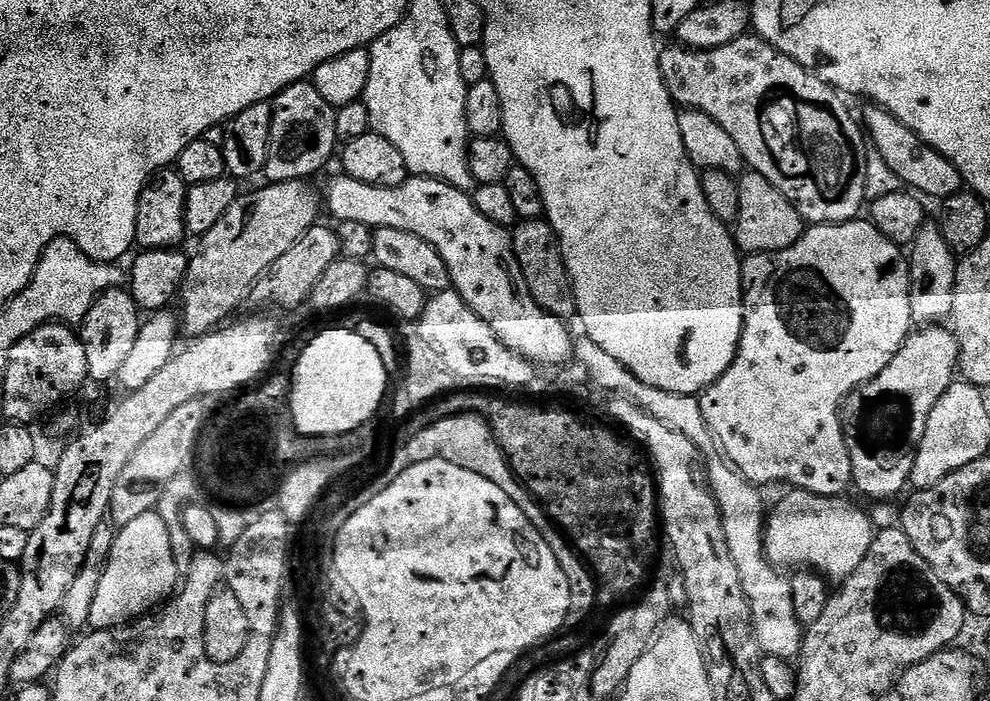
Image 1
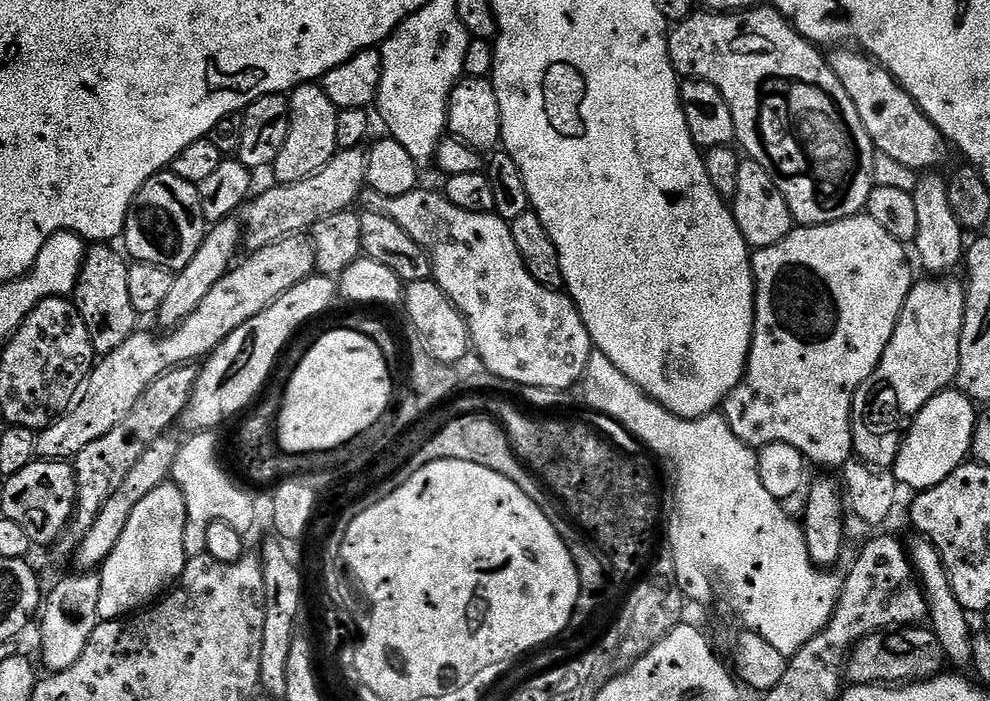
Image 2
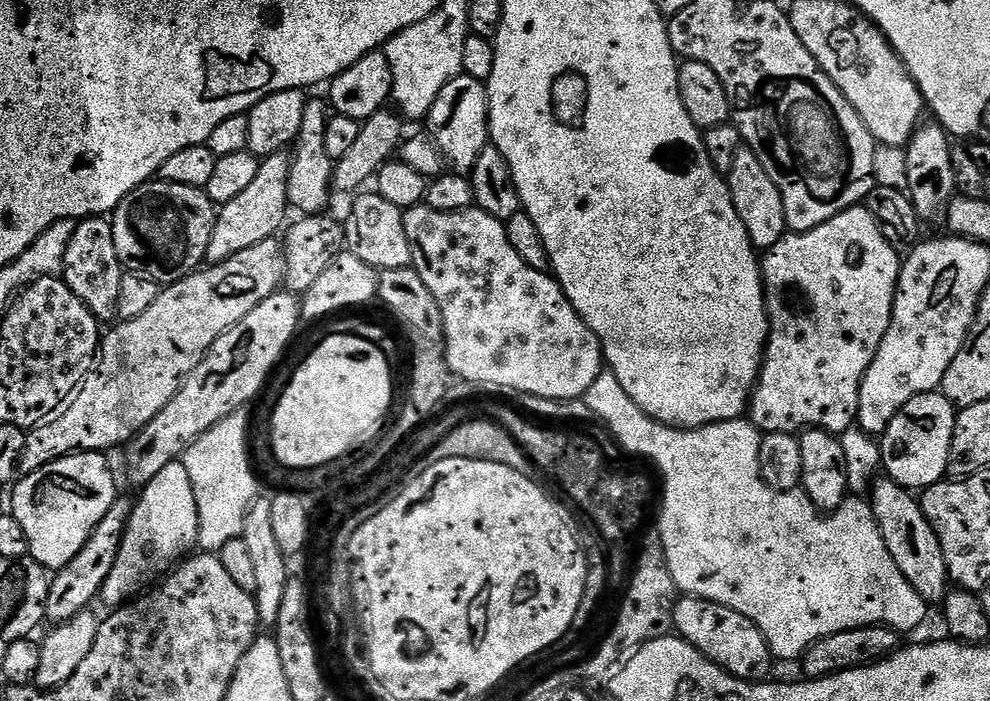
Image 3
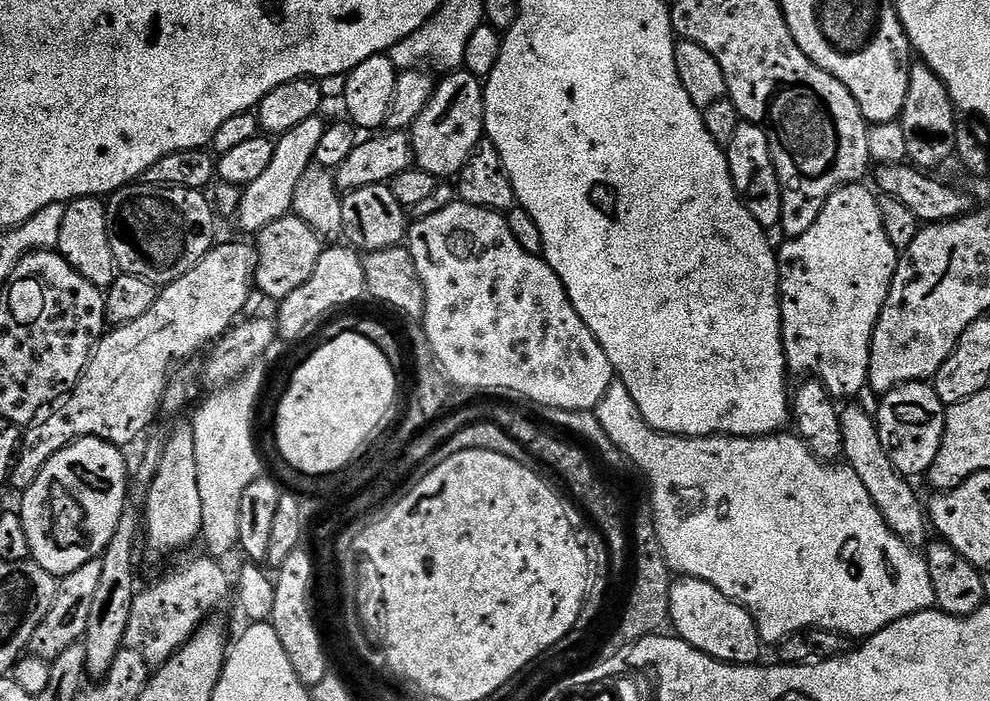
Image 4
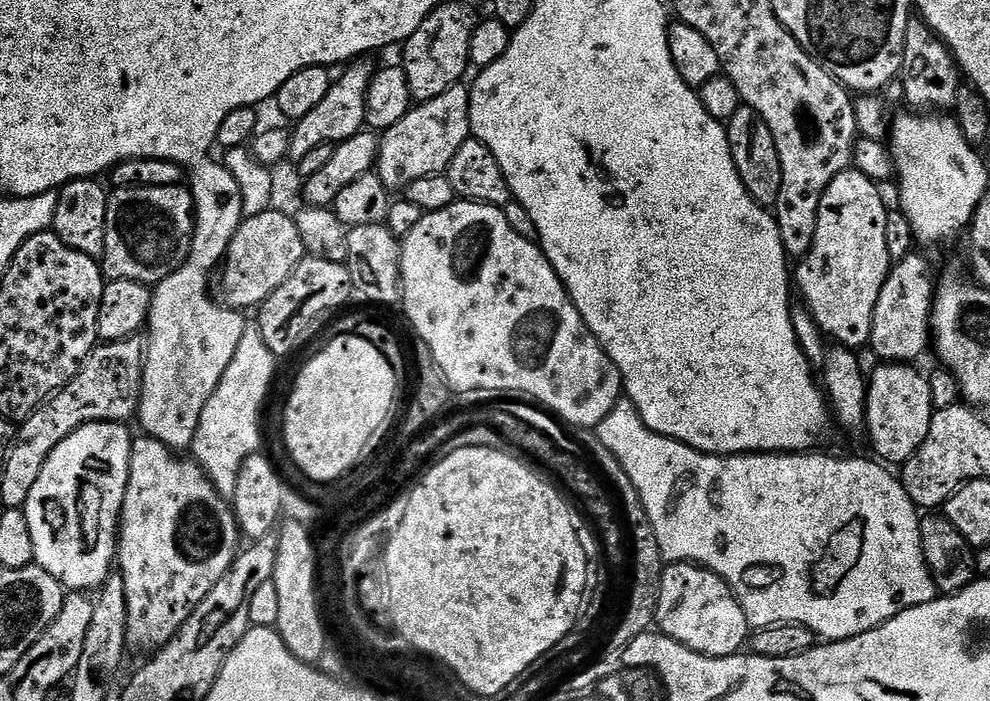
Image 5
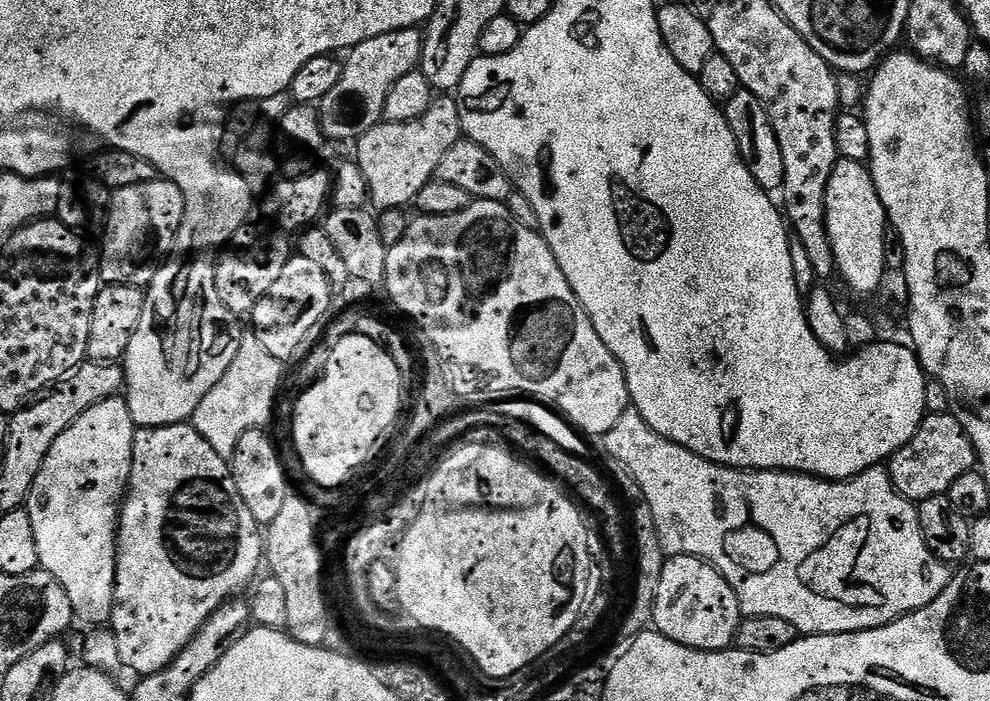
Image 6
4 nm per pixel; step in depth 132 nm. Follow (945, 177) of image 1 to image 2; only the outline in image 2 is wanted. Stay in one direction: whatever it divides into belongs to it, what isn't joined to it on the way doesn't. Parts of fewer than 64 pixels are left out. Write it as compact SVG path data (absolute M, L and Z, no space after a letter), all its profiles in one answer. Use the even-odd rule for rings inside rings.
M833 51L830 63L838 82L842 82L846 94L850 94L850 102L854 102L854 110L858 110L858 118L862 118L862 126L866 126L866 134L870 134L877 153L913 170L939 169L936 167L947 158L950 145L934 122L926 118L912 96L883 66L867 55L847 56L844 52L847 51Z

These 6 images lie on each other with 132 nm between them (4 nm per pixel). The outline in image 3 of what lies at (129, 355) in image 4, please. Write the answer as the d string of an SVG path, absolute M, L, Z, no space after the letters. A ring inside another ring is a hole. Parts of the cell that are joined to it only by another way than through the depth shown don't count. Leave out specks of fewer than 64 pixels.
M279 239L263 240L258 246L250 246L250 250L242 250L242 254L234 254L234 258L226 258L220 264L201 267L186 278L167 285L158 294L158 302L144 311L139 318L120 320L115 326L103 333L100 347L94 357L88 377L80 388L78 398L70 410L61 412L37 428L27 429L26 450L22 450L20 472L27 474L42 470L50 462L63 456L71 456L73 452L104 452L108 448L127 445L133 436L141 430L178 394L184 380L196 369L198 362L214 346L214 342L228 328L232 328L258 302L270 298L284 284L284 245Z

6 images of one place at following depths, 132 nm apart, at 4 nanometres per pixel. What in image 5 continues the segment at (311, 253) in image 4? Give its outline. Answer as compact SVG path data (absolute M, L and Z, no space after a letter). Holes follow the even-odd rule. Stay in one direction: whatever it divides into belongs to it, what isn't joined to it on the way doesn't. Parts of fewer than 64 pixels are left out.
M269 210L253 217L245 216L222 261L224 281L221 282L220 288L224 291L223 303L233 310L259 309L260 305L266 302L266 298L270 298L270 294L274 294L274 290L278 290L278 286L282 286L282 282L286 282L286 278L290 278L290 274L296 269L298 262L304 260L305 255L302 234L298 234L295 219L289 213L287 216L284 212Z

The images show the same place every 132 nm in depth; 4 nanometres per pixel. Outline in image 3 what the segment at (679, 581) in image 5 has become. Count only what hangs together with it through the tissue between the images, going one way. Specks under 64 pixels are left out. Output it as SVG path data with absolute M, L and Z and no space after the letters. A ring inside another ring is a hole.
M681 595L674 610L674 628L679 639L694 646L706 659L739 680L763 681L767 677L764 675L774 665L773 654L762 638L762 630L758 630L750 618L738 614L738 610L730 610L730 606L706 598Z

